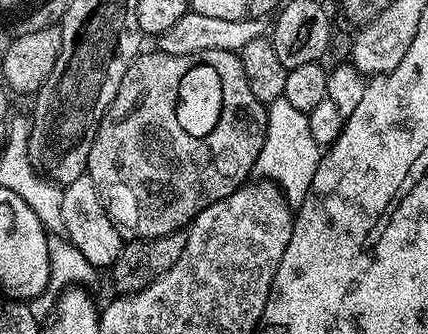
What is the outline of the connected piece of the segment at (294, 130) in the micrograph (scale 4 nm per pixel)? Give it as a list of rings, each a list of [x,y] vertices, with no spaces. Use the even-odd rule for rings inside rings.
[[[285,97],[268,102],[267,135],[263,139],[263,151],[259,151],[256,172],[279,186],[290,206],[303,203],[307,191],[313,188],[315,171],[323,156],[322,146],[311,139],[309,114],[291,107]]]

